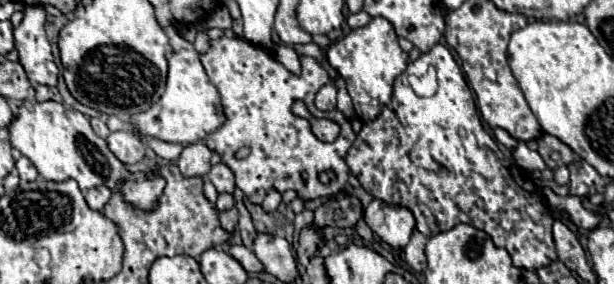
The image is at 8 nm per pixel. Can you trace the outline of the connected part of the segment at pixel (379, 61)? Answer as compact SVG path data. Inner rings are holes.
M372 18L372 22L364 28L356 28L346 34L342 40L330 44L328 62L346 82L346 90L354 102L356 114L368 122L374 120L392 98L394 80L406 70L408 54L398 46L398 36L392 24L384 18Z

